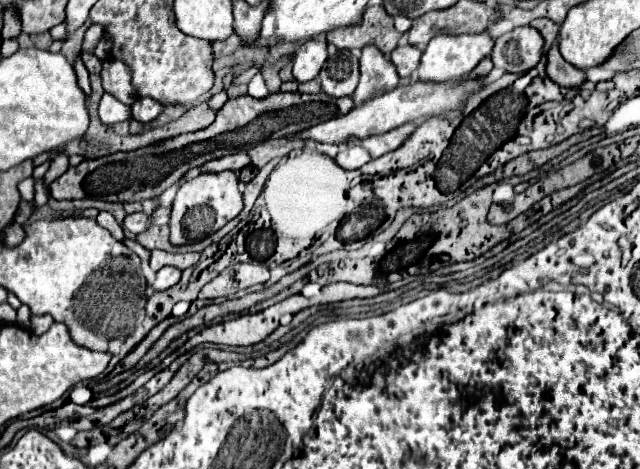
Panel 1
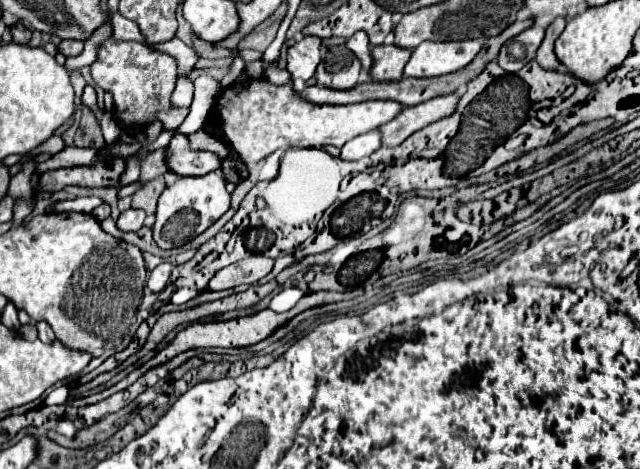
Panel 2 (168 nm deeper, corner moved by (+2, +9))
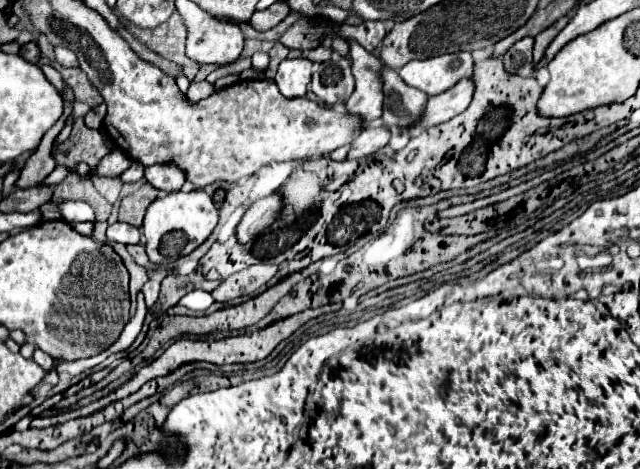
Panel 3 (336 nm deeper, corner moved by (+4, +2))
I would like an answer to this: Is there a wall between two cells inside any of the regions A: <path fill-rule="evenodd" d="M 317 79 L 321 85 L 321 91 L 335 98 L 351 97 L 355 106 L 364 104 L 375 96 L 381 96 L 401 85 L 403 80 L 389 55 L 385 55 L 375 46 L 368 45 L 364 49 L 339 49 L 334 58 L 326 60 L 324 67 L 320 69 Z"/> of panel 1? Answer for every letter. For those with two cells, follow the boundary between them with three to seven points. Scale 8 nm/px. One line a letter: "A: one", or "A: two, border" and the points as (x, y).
A: two, border (361, 49), (358, 61), (358, 81), (351, 96)

